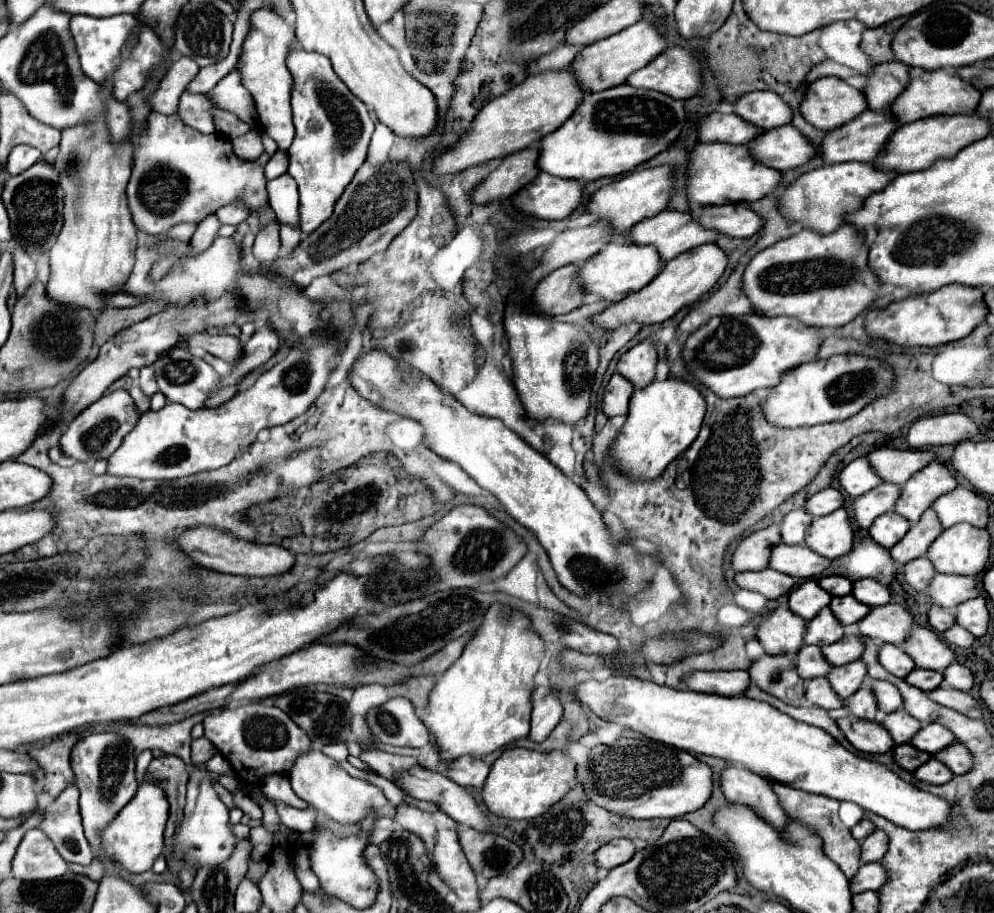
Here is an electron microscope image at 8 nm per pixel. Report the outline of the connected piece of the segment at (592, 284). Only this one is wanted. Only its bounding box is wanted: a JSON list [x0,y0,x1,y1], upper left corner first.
[579,242,663,302]

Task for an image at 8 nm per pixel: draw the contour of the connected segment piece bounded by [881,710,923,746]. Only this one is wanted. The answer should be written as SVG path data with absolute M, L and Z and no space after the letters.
M897 710L897 712L891 712L891 714L883 716L881 724L893 736L897 746L911 742L915 732L919 732L919 728L923 728L923 724L919 724L919 720L913 718L911 714L907 714L905 710Z

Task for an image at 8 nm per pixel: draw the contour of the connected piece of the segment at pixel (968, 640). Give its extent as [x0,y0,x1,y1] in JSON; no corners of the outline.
[943,624,975,648]

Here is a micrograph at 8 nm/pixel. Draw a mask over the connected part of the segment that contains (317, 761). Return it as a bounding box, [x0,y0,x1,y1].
[289,750,387,824]

